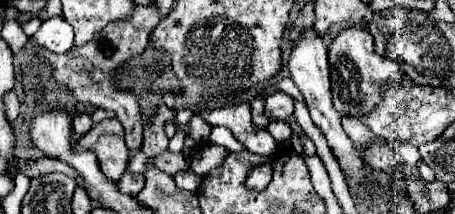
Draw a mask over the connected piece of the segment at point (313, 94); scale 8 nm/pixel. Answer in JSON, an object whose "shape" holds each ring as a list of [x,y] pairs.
{"shape":[[[303,27],[299,29],[299,37],[297,43],[293,47],[293,53],[289,57],[289,69],[291,69],[291,79],[295,81],[295,85],[301,89],[301,93],[305,95],[309,113],[313,123],[321,129],[321,133],[327,137],[327,143],[331,147],[331,151],[335,153],[341,169],[347,173],[349,181],[359,185],[363,181],[363,161],[357,155],[353,141],[347,137],[347,133],[341,127],[341,115],[333,109],[333,101],[331,101],[331,87],[329,87],[329,63],[327,63],[327,43],[323,41],[323,37],[319,37],[315,33],[313,27]]]}

